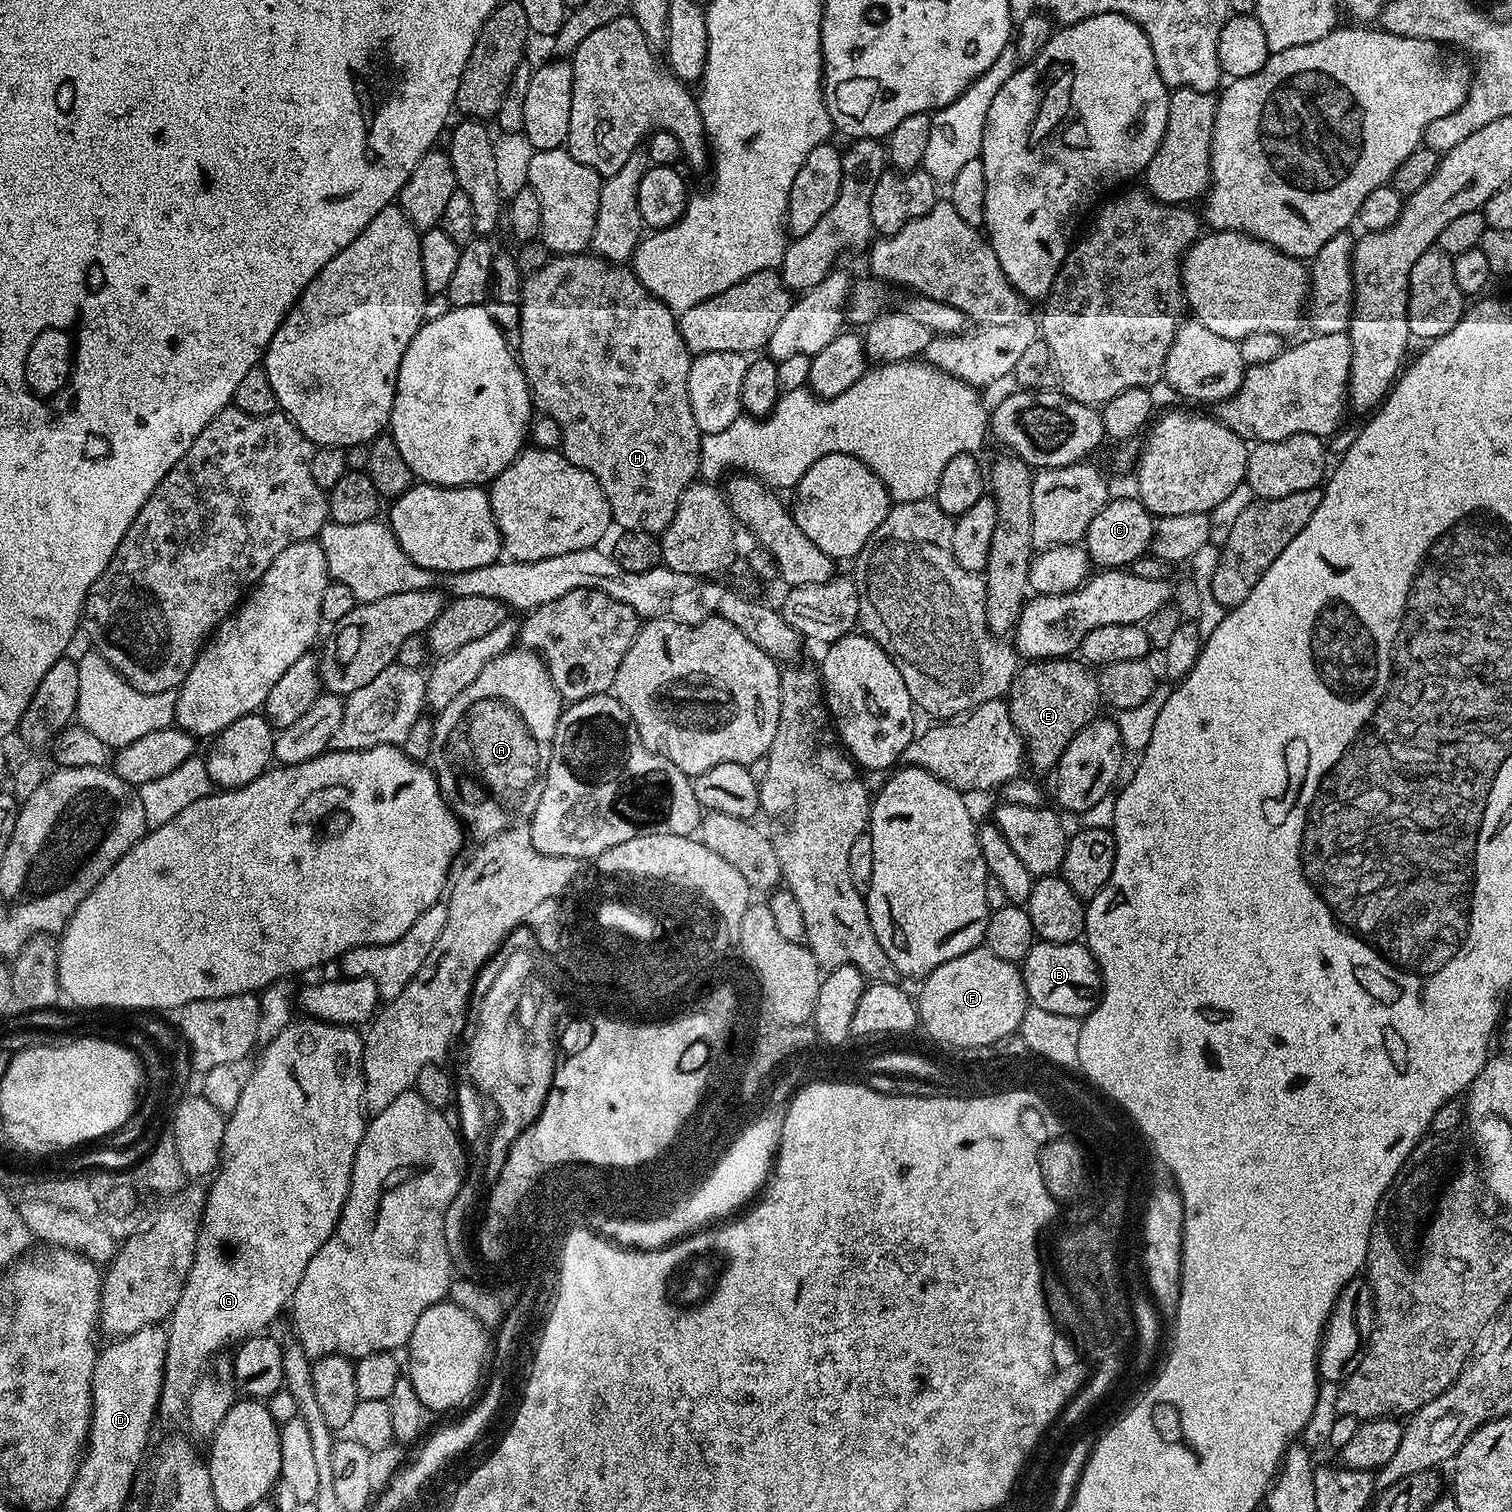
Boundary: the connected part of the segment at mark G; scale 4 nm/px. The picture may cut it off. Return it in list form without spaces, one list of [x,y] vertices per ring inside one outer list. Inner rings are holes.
[[[300,1018],[291,1022],[278,1033],[263,1049],[256,1069],[244,1080],[242,1098],[238,1098],[238,1106],[227,1117],[224,1125],[224,1147],[220,1149],[220,1167],[214,1173],[204,1202],[204,1214],[200,1217],[200,1228],[196,1235],[196,1253],[188,1276],[184,1279],[184,1288],[172,1314],[166,1321],[166,1343],[164,1346],[164,1385],[163,1391],[172,1396],[187,1397],[198,1383],[201,1375],[200,1367],[215,1354],[219,1348],[228,1343],[239,1342],[265,1331],[264,1328],[276,1314],[291,1301],[296,1292],[298,1282],[314,1254],[330,1238],[336,1229],[336,1223],[344,1209],[348,1197],[348,1187],[354,1166],[354,1154],[358,1154],[358,1146],[364,1137],[366,1127],[366,1109],[364,1107],[364,1036],[355,1027],[342,1024],[328,1024],[325,1020]]]

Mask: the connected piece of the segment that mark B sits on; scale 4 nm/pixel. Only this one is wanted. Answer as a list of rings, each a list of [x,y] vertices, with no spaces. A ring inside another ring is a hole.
[[[1037,942],[1032,945],[1030,954],[1022,961],[1022,975],[1031,1007],[1040,1007],[1042,1010],[1048,1010],[1050,1014],[1083,1018],[1089,1016],[1100,1003],[1104,978],[1100,974],[1100,965],[1096,963],[1087,943],[1046,944]]]

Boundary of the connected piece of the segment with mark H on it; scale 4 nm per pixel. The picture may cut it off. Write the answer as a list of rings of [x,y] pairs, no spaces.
[[[577,254],[575,256],[557,255],[548,264],[531,273],[525,279],[524,289],[520,291],[520,343],[518,359],[524,376],[528,379],[528,390],[537,409],[552,416],[554,423],[560,427],[560,440],[564,443],[562,454],[574,466],[586,470],[602,486],[612,511],[612,519],[617,529],[626,532],[650,532],[663,534],[678,510],[678,502],[689,484],[697,479],[700,471],[700,437],[699,426],[694,422],[690,406],[688,379],[693,355],[688,351],[686,342],[679,332],[677,313],[667,308],[660,299],[646,290],[646,286],[636,276],[635,271],[628,272],[624,266],[600,259],[595,254]]]

